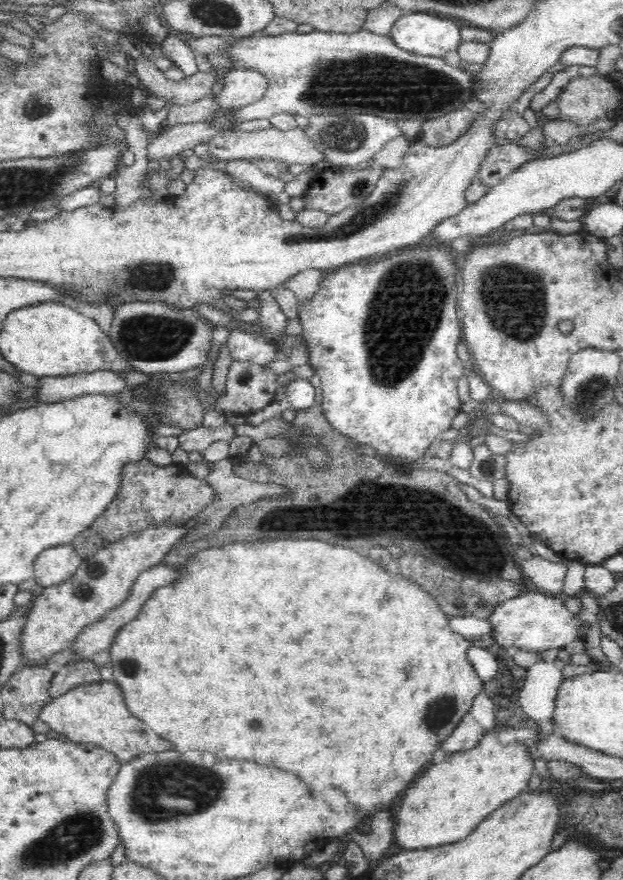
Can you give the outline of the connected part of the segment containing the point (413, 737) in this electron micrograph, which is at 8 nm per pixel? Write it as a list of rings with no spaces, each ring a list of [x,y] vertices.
[[[267,539],[255,540],[254,542],[233,542],[229,545],[221,547],[210,547],[209,549],[199,550],[198,554],[194,554],[186,563],[182,563],[180,576],[175,578],[173,583],[167,583],[166,586],[158,587],[149,599],[144,603],[140,614],[129,623],[126,623],[115,636],[112,646],[109,648],[112,672],[114,681],[121,686],[124,701],[129,711],[141,721],[146,722],[151,730],[154,730],[158,736],[170,740],[172,744],[176,744],[176,748],[180,752],[196,748],[196,750],[206,750],[206,752],[220,752],[220,758],[236,758],[236,760],[254,760],[260,766],[276,766],[276,768],[284,768],[284,770],[292,770],[296,772],[302,780],[306,780],[310,786],[314,786],[314,790],[326,788],[326,786],[338,786],[342,790],[346,790],[346,794],[356,796],[354,806],[358,806],[358,810],[366,810],[366,812],[376,812],[382,808],[391,808],[391,804],[399,800],[400,794],[404,793],[406,786],[420,776],[420,770],[424,770],[424,766],[429,766],[432,760],[432,754],[438,750],[440,743],[458,726],[462,717],[472,708],[474,698],[478,694],[485,691],[485,683],[476,674],[474,667],[470,664],[466,654],[473,645],[471,641],[464,638],[461,634],[454,632],[450,628],[450,616],[441,609],[441,605],[437,599],[422,589],[417,582],[406,578],[405,575],[398,576],[398,572],[392,574],[386,570],[382,570],[380,564],[372,562],[370,557],[361,555],[354,550],[346,549],[344,546],[328,544],[328,542],[316,539]]]

